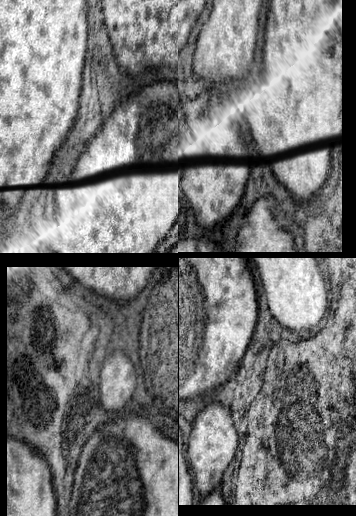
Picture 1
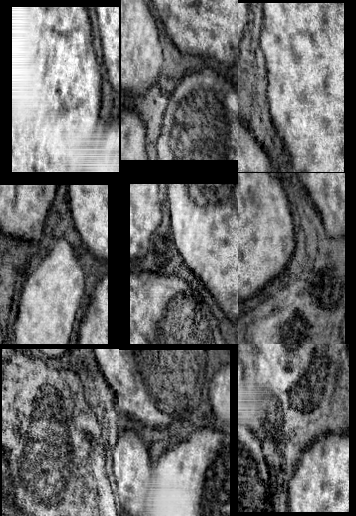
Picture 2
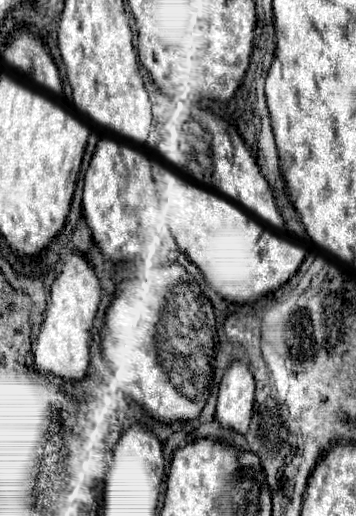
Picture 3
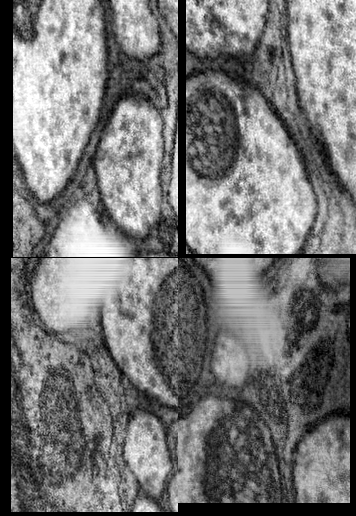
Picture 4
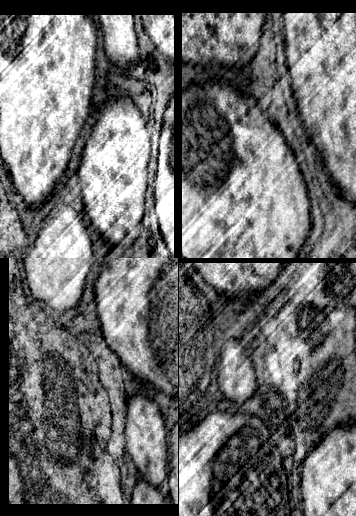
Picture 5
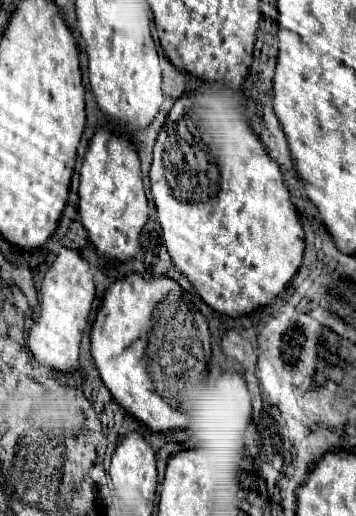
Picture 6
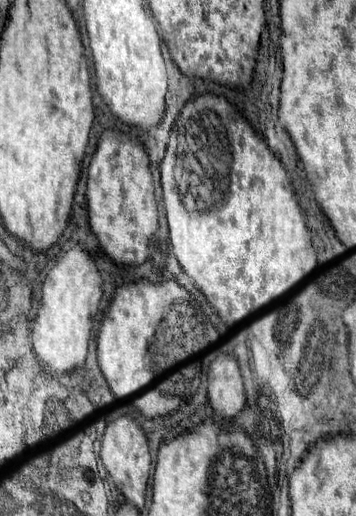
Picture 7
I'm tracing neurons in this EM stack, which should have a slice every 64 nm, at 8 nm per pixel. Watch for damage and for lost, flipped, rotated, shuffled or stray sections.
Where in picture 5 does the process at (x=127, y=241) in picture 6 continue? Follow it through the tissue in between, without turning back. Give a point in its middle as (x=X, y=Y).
(x=114, y=173)

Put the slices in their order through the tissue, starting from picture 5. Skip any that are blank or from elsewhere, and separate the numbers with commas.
5, 4, 1, 2, 7, 6, 3

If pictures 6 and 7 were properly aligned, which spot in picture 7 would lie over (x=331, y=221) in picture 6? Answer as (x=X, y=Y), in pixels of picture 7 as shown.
(x=336, y=228)

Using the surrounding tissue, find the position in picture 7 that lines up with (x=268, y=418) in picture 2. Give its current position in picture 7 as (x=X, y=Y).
(x=269, y=413)

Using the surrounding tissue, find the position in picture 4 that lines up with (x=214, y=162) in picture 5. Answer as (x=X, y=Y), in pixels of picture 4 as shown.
(x=219, y=145)

